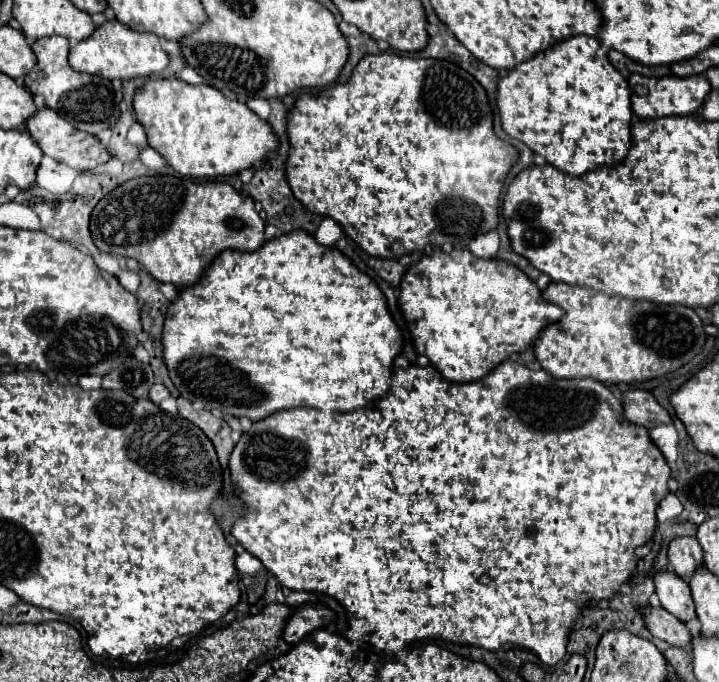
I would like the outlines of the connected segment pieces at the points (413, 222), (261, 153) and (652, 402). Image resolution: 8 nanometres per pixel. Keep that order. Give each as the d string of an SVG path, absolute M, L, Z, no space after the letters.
M395 53L367 55L359 61L351 79L345 85L323 89L317 95L303 93L295 101L293 113L289 115L287 131L289 131L291 151L289 151L285 171L295 197L311 213L335 219L361 249L365 249L369 255L383 257L383 259L397 259L413 251L423 251L425 247L465 249L469 241L473 241L475 237L497 229L501 189L511 167L519 159L519 151L511 143L505 143L503 139L499 139L493 131L493 109L489 105L489 97L483 85L473 75L469 75L463 67L445 59L409 59L409 57L399 57Z
M149 79L135 93L133 107L149 137L149 145L157 149L177 173L187 177L213 179L219 175L237 175L245 169L257 167L269 157L269 153L279 149L279 139L267 121L253 113L245 103L233 101L209 85L189 85L181 79Z
M627 391L623 395L623 405L627 409L627 419L635 421L635 425L655 427L655 425L673 425L671 413L657 403L653 393L649 391Z

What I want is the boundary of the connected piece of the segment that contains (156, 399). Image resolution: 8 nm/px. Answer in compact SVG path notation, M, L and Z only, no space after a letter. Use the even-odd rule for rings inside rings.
M155 383L153 387L151 387L151 393L149 393L149 399L153 401L153 403L161 403L163 399L167 399L167 397L171 397L171 393L169 393L169 389L163 385L163 383Z

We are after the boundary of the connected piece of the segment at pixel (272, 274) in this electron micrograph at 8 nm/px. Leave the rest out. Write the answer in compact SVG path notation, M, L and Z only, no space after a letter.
M293 231L287 235L279 235L271 241L267 241L261 249L253 253L239 253L239 251L223 251L219 259L213 261L213 265L205 271L199 283L195 287L187 287L179 293L177 301L171 303L167 317L165 317L165 329L163 329L163 359L167 363L169 375L175 383L175 387L181 391L181 395L193 403L203 405L205 409L219 409L221 413L235 415L235 417L249 417L251 421L265 419L273 415L275 411L293 409L293 407L315 407L323 411L355 411L367 405L377 403L383 399L391 389L391 369L393 359L403 349L403 333L399 325L395 323L387 299L379 285L359 271L347 255L343 255L335 247L325 247L315 241L315 237L307 231Z

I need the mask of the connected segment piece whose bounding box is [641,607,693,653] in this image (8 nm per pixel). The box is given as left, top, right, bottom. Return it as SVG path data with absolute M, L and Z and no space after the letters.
M651 607L651 609L641 609L643 615L645 615L645 623L647 623L647 629L667 641L669 645L675 645L687 653L691 653L691 641L693 641L693 635L691 631L687 629L687 625L683 621L677 621L677 617L671 617L671 613L667 613L665 609L661 607Z

